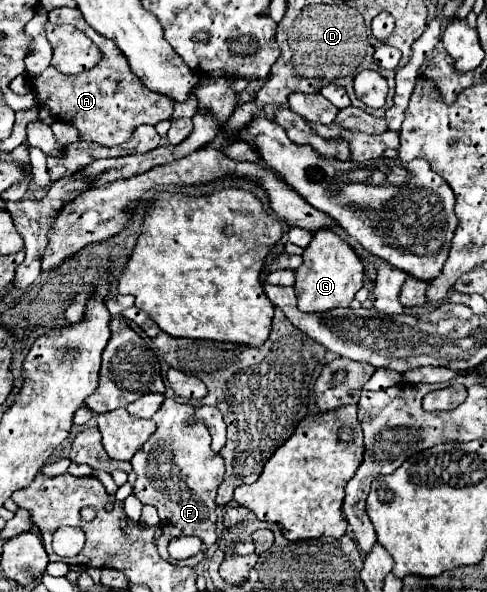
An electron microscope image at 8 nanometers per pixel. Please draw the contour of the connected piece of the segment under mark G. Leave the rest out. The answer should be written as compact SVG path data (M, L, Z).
M332 229L314 231L310 245L302 253L302 265L294 271L298 309L304 313L320 313L332 307L348 307L356 291L364 285L364 265L354 247Z

